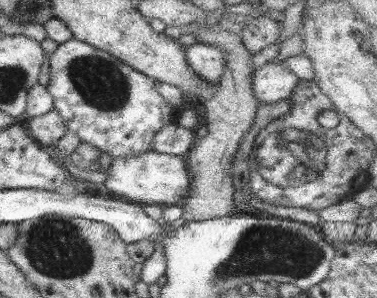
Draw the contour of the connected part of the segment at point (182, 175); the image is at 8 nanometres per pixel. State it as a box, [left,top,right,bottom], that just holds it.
[101,150,191,207]

